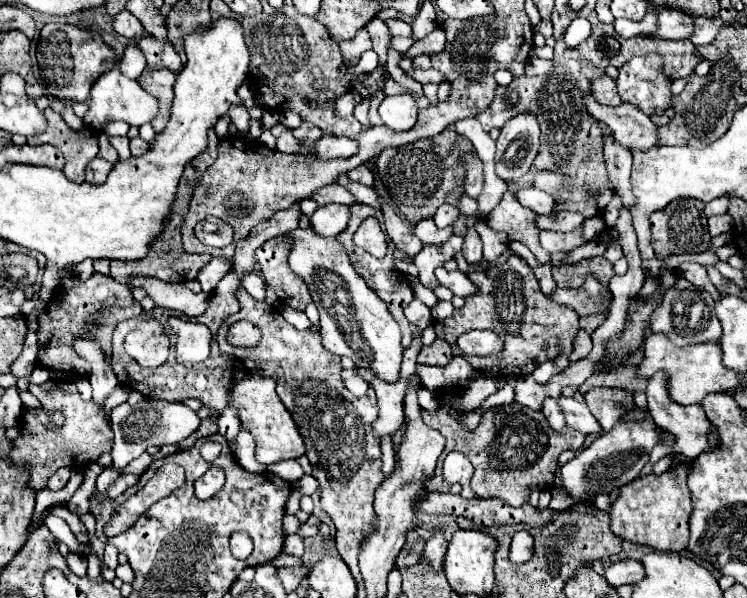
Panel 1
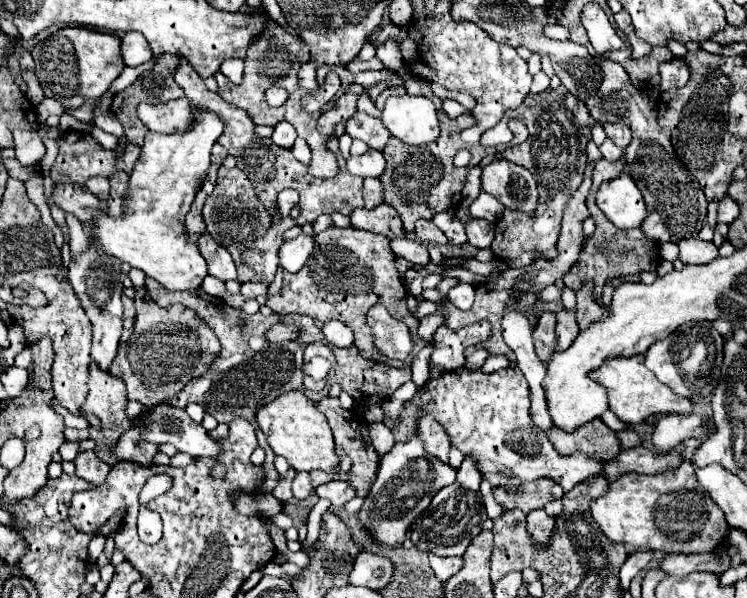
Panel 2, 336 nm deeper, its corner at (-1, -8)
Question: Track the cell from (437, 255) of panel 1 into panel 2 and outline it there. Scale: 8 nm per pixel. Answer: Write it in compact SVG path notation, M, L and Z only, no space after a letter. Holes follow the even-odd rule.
M419 220L419 222L415 224L415 236L417 236L423 244L435 244L435 246L447 244L445 234L443 234L431 220Z

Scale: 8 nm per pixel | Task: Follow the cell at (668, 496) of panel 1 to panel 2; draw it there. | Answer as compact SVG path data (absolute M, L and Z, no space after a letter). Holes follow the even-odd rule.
M683 462L677 470L661 476L645 476L627 472L609 484L609 490L591 502L591 516L611 542L631 544L637 550L663 550L669 554L713 552L729 536L729 524L721 508L711 500L709 492L697 482L691 462Z

